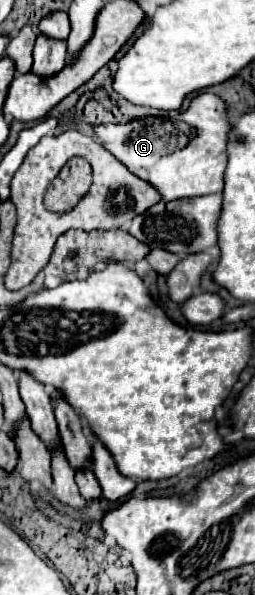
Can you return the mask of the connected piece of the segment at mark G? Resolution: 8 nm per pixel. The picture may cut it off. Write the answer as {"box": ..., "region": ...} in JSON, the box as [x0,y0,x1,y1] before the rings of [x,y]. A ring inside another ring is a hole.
{"box":[111,94,231,200],"region":[[[199,94],[181,114],[111,124],[111,154],[135,176],[151,182],[163,200],[215,194],[223,190],[231,126],[225,100],[215,94]]]}

